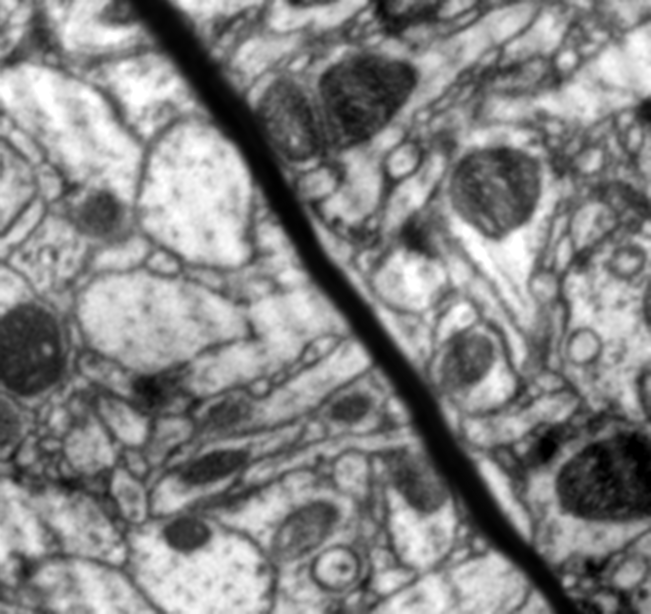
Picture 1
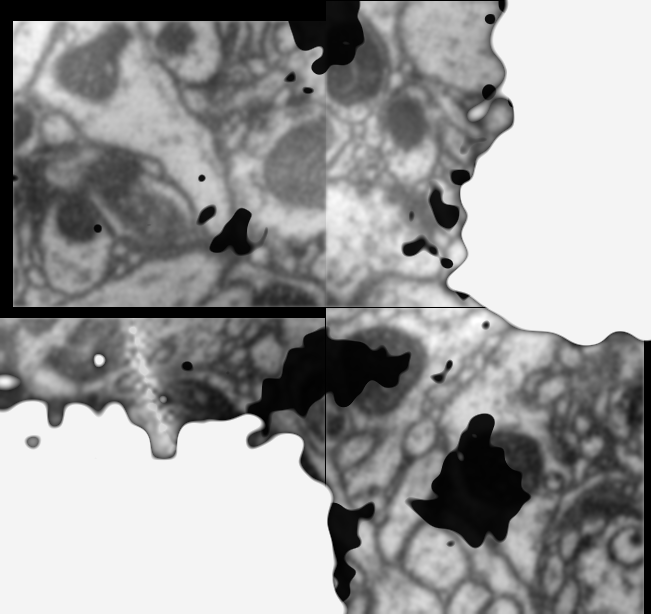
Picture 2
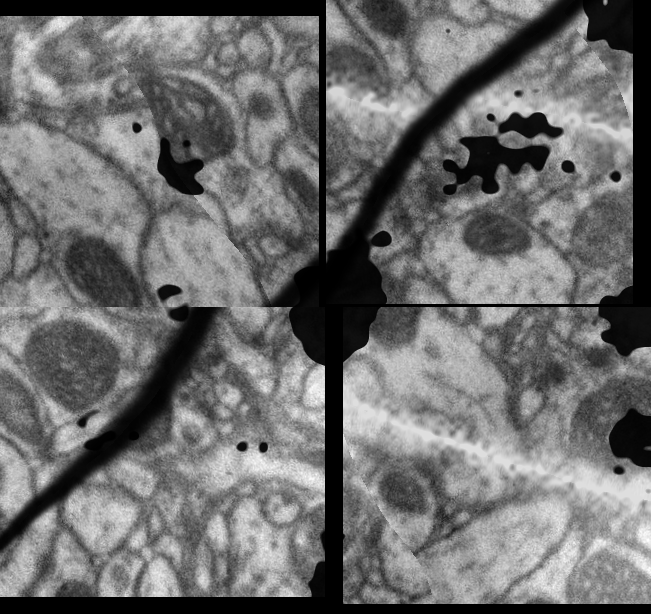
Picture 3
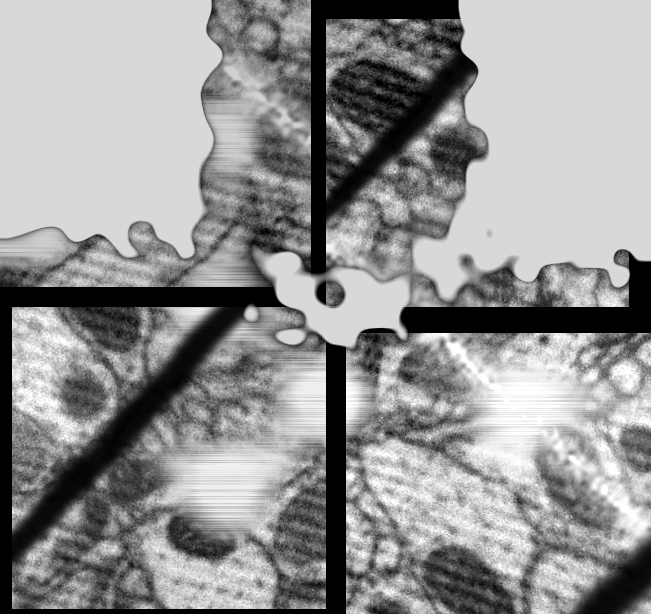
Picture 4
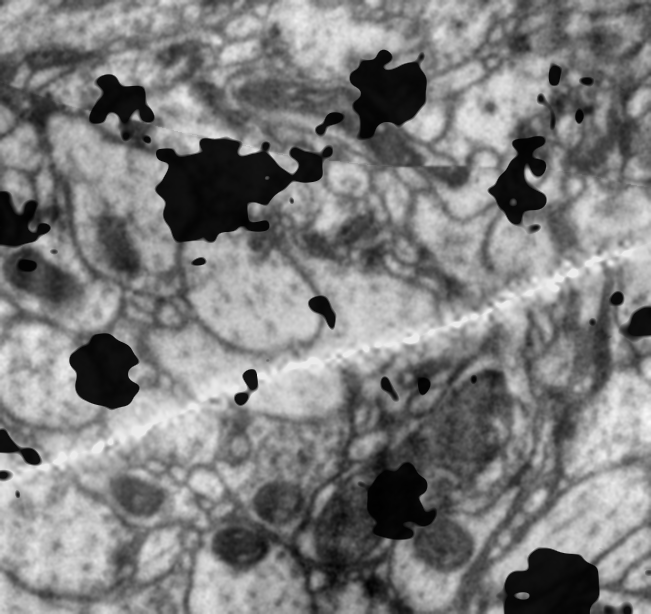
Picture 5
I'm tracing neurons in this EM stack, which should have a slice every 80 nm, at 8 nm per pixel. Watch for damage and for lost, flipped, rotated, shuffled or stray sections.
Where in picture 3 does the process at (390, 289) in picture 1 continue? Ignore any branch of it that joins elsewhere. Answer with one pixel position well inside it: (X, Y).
(97, 519)

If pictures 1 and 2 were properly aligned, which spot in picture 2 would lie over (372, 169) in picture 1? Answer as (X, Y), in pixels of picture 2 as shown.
(388, 446)

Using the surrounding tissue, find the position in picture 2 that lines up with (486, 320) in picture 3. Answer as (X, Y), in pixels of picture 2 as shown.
(186, 63)

